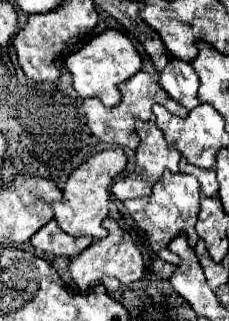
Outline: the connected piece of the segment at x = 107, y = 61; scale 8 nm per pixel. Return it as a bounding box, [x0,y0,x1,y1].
[66,28,142,108]

